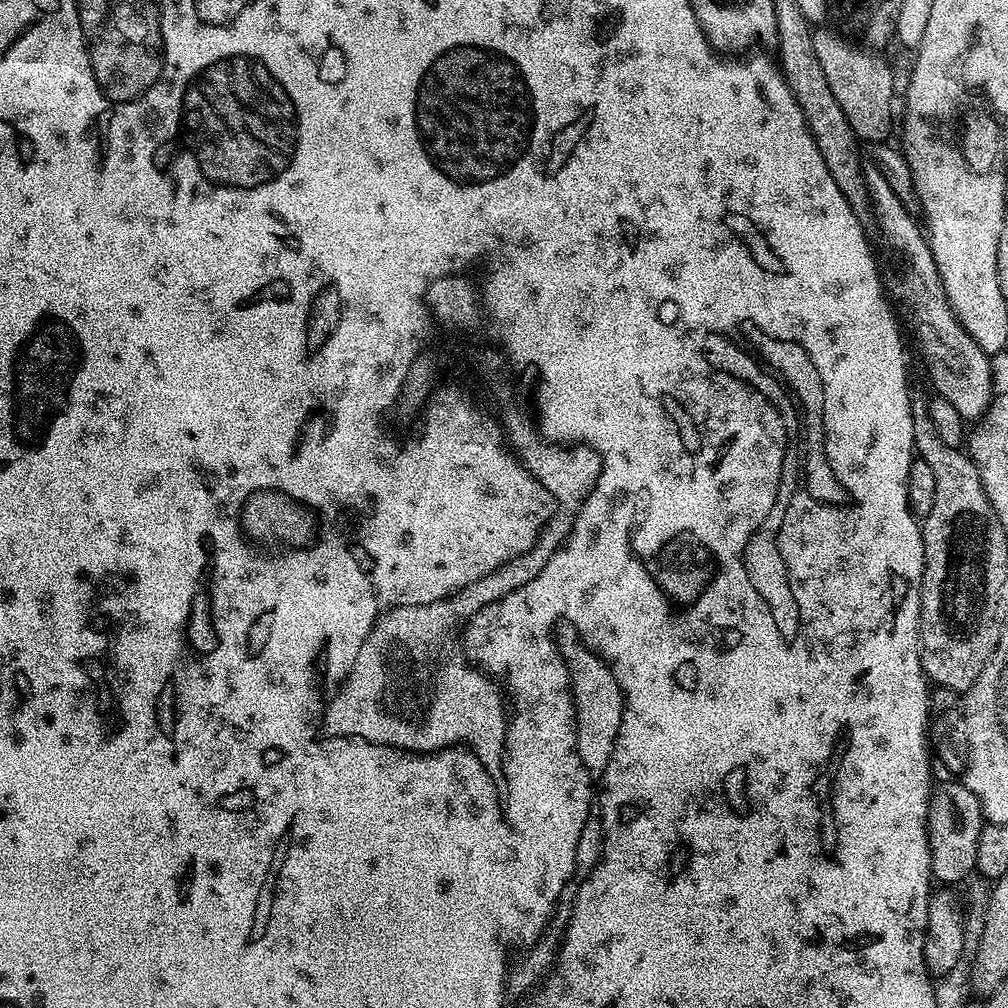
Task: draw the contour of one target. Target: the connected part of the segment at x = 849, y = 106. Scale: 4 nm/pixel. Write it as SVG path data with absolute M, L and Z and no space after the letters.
M818 30L813 31L814 54L818 54L818 62L822 62L822 71L826 74L826 82L830 82L830 90L834 98L838 98L838 106L842 106L842 114L850 122L856 139L861 142L884 142L892 132L892 95L896 92L896 84L892 81L893 65L883 56L865 56L856 49L849 48L847 44L836 40L834 36L823 35Z

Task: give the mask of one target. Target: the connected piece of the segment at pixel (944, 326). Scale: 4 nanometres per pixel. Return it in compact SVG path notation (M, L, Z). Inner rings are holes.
M869 167L866 182L872 195L875 227L880 227L881 238L900 259L900 273L897 274L896 281L890 284L890 296L893 301L900 300L901 306L908 308L908 324L912 327L912 336L916 339L921 354L924 355L928 380L933 388L931 391L946 398L946 402L951 402L954 410L958 410L958 414L966 422L979 421L992 405L994 395L989 353L985 345L974 342L974 338L966 334L962 322L958 322L946 298L946 290L942 286L942 278L938 274L927 235L922 231L917 217L908 212L906 206L902 206L902 198L898 198L898 194L890 190L886 178L882 178L880 168Z

